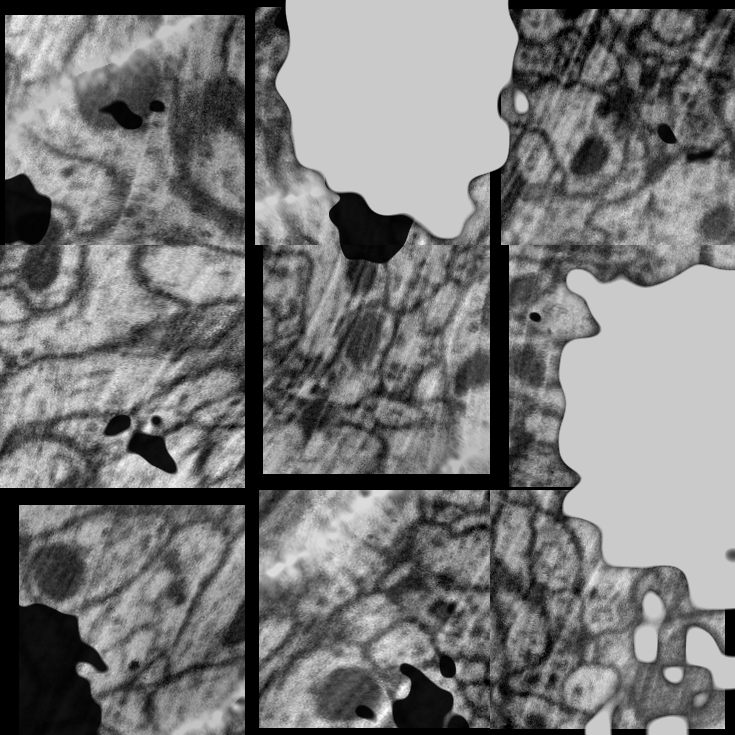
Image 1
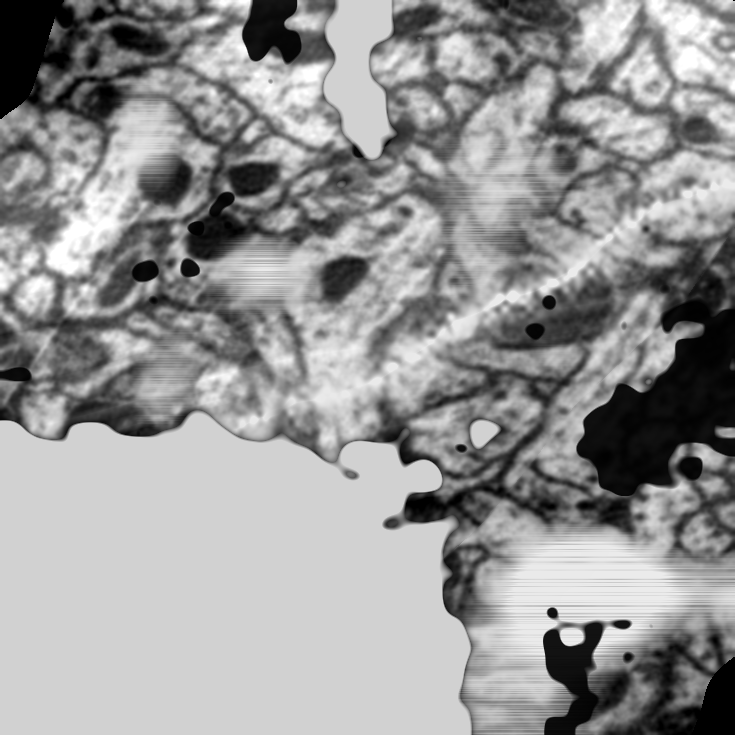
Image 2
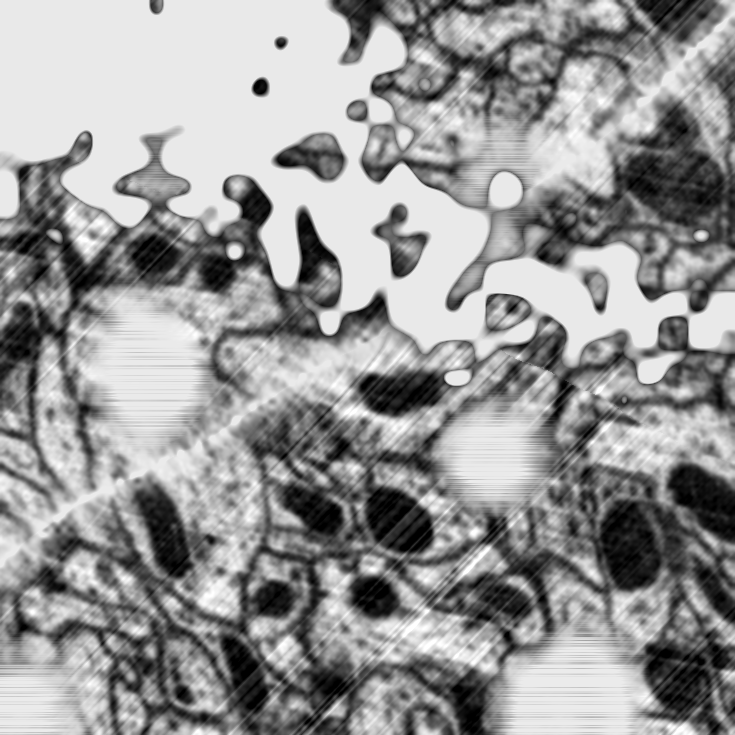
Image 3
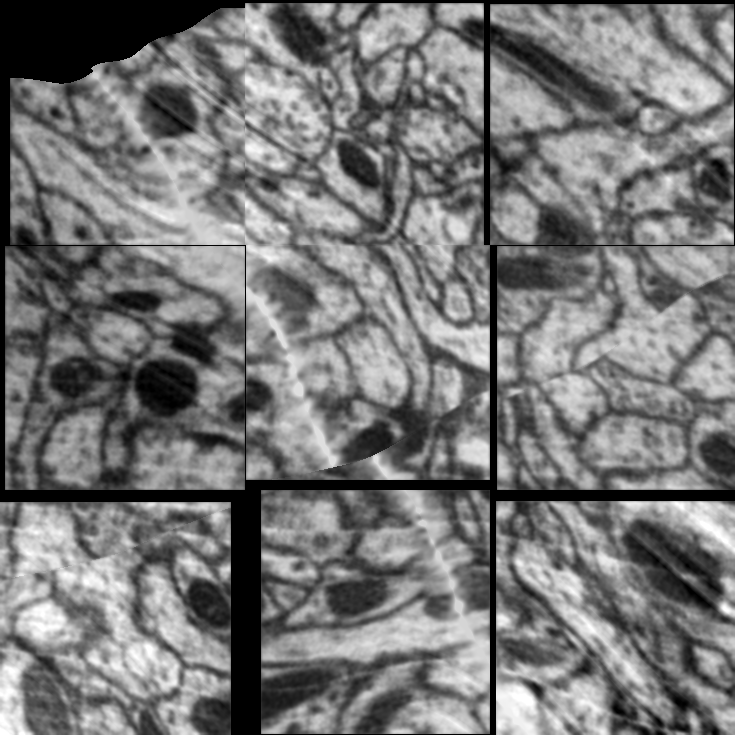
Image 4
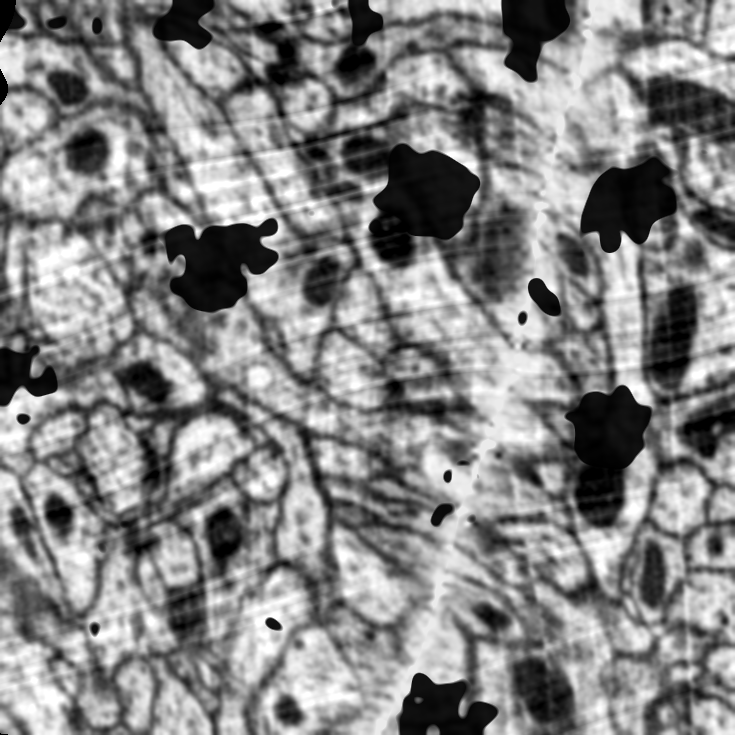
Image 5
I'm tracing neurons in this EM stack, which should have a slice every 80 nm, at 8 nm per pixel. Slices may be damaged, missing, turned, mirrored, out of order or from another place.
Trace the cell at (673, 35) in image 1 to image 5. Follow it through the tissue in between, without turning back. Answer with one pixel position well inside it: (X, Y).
(59, 436)

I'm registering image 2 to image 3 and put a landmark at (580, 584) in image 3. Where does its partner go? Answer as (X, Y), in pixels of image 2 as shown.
(92, 374)

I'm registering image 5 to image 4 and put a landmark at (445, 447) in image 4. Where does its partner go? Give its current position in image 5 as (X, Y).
(434, 424)

